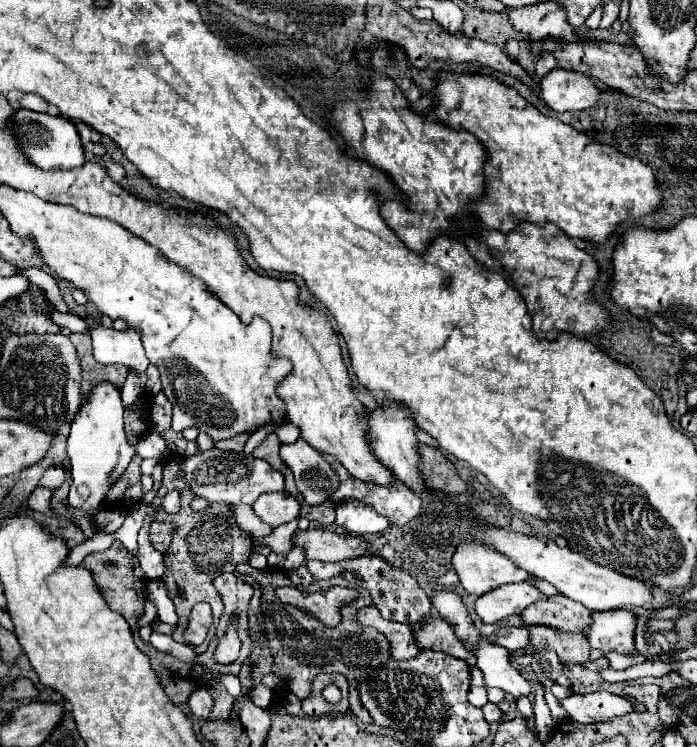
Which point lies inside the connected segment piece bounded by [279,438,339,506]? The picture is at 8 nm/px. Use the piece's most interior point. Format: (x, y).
(314, 478)

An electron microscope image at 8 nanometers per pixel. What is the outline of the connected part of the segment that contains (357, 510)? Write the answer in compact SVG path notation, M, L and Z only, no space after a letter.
M345 500L337 506L337 526L343 526L347 534L379 534L391 526L391 522L357 500Z

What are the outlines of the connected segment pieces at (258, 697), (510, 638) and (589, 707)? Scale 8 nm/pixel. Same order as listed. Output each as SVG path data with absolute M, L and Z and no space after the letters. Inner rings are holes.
M259 684L255 686L251 692L249 692L249 698L255 706L259 708L269 708L269 702L271 702L271 690L265 686L265 684Z
M525 626L519 628L509 628L509 630L501 630L495 638L495 644L501 644L503 648L507 648L509 652L515 650L523 650L529 646L529 632Z
M605 690L591 694L571 694L569 698L561 700L561 704L569 712L569 718L581 724L597 724L635 712L631 700Z

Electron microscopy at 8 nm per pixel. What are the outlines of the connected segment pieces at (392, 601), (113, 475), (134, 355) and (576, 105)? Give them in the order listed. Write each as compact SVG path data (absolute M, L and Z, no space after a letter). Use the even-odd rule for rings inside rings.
M363 554L363 556L355 556L351 560L341 560L341 562L309 560L307 568L311 570L315 580L329 580L329 578L335 578L335 576L343 576L351 584L357 584L357 586L365 588L371 594L373 606L377 606L381 616L387 618L387 620L401 622L401 624L415 624L421 618L425 618L431 610L431 602L429 602L427 594L423 592L423 588L417 584L417 580L411 574L407 574L401 568L387 562L379 554Z
M101 382L91 388L83 406L71 422L71 432L67 438L67 454L71 462L71 490L69 490L69 506L81 508L83 512L95 512L101 508L103 498L109 486L119 478L119 474L129 466L133 454L141 454L142 459L151 458L156 461L163 458L169 450L165 438L155 432L145 436L137 446L129 446L125 430L123 430L123 402L121 392L115 384Z
M97 326L91 330L91 340L93 358L101 364L125 364L133 372L145 372L149 366L141 334L135 328L115 330Z
M553 68L539 82L541 100L555 112L585 110L597 104L599 90L593 80L573 70Z

